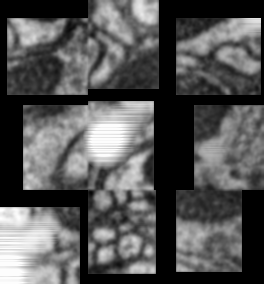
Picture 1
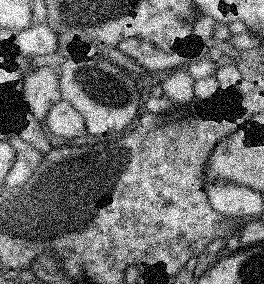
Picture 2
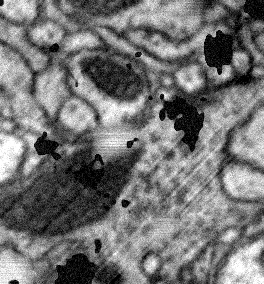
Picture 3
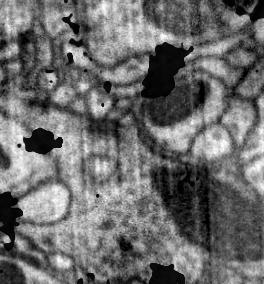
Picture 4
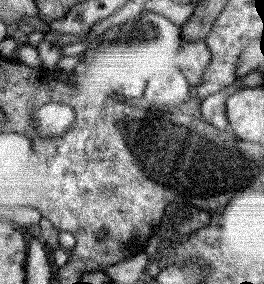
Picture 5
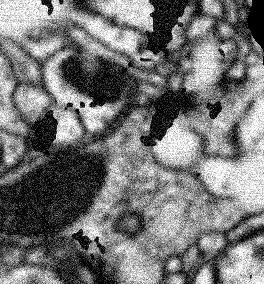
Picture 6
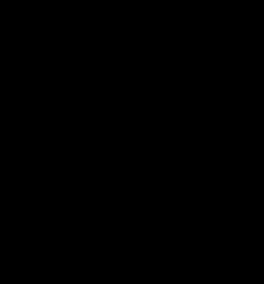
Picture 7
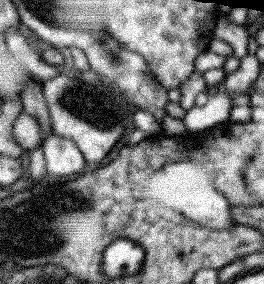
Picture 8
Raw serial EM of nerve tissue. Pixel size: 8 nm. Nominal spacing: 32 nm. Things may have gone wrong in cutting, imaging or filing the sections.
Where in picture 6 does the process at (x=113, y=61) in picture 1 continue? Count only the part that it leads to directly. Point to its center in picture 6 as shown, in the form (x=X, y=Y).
(x=14, y=147)

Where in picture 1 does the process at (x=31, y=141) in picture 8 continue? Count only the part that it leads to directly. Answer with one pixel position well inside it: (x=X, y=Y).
(x=45, y=280)

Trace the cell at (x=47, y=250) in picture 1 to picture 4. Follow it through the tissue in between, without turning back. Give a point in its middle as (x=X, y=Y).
(x=239, y=57)

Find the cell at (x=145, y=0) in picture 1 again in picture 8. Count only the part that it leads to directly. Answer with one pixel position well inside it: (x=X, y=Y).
(x=61, y=156)

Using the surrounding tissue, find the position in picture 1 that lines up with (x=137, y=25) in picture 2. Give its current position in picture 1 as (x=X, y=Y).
(x=230, y=32)

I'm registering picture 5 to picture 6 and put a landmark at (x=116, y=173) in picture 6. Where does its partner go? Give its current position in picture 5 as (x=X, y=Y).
(x=115, y=141)

